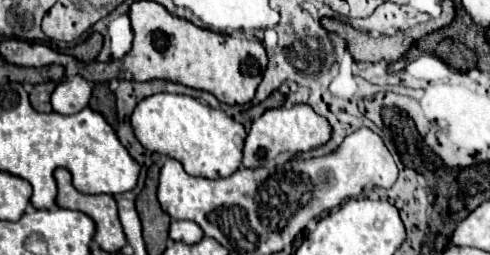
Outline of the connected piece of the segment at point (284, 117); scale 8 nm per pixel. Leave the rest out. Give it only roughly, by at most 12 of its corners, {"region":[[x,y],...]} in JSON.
{"region":[[310,106],[272,108],[252,122],[242,164],[262,168],[332,138]]}

